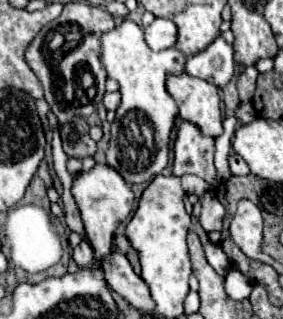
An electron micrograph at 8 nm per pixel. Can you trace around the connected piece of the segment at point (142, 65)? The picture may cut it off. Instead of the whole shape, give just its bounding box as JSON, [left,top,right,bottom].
[102,20,186,186]

